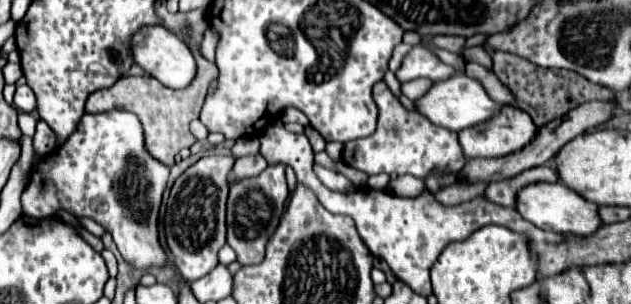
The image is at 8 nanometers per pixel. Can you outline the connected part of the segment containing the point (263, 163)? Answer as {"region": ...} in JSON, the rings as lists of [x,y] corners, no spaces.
{"region":[[[249,154],[243,158],[235,160],[235,166],[231,170],[231,178],[249,178],[249,176],[257,176],[267,168],[267,160],[263,158],[263,154]]]}

